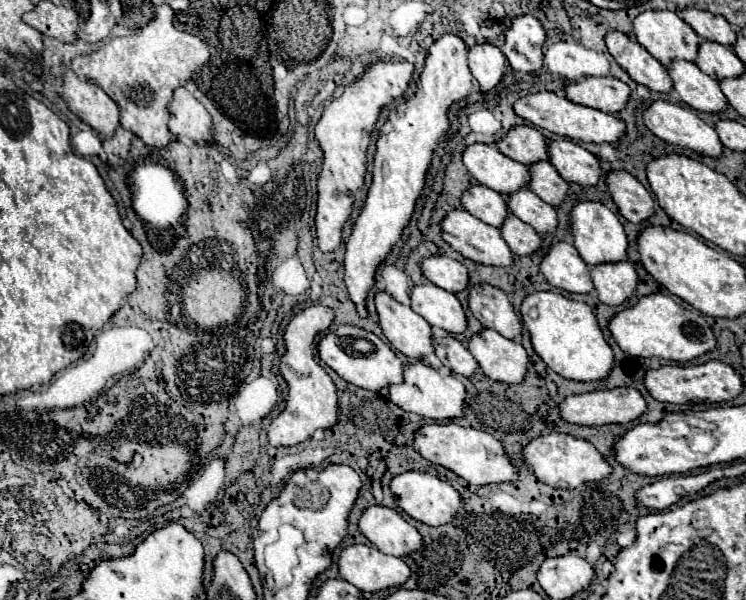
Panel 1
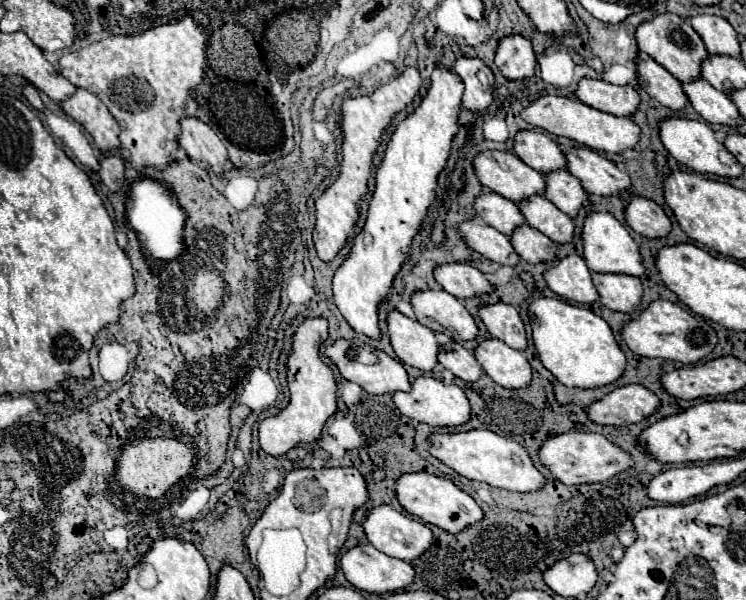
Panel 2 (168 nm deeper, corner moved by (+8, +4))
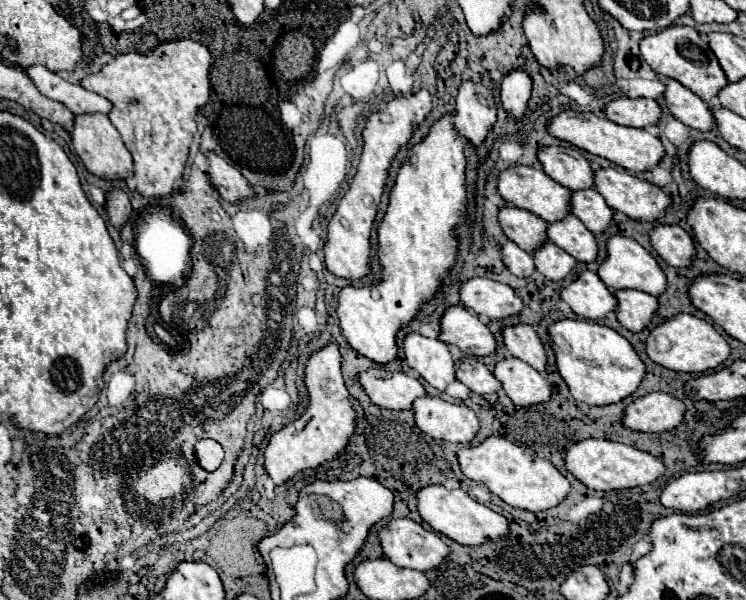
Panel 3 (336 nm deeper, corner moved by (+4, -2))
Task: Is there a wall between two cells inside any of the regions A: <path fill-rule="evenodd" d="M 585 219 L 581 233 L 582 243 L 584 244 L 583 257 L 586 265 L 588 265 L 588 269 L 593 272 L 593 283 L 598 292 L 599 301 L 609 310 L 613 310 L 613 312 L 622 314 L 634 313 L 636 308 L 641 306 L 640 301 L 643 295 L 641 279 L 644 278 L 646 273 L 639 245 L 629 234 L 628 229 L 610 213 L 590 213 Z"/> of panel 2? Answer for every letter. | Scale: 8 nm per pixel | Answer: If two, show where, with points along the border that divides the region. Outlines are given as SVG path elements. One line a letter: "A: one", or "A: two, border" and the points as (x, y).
A: two, border (593, 273), (625, 273), (641, 278)

